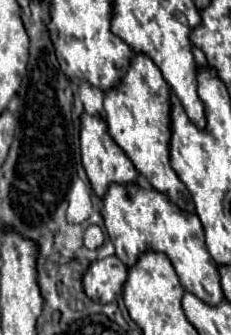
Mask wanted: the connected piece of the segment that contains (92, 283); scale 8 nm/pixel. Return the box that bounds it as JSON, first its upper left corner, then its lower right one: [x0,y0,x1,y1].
[83,257,127,303]

